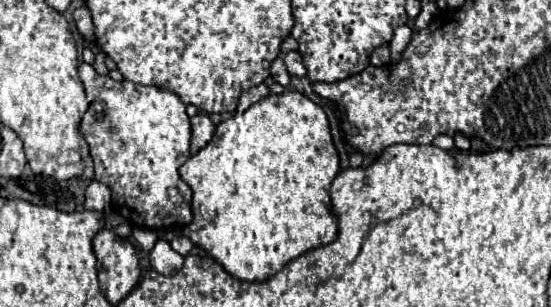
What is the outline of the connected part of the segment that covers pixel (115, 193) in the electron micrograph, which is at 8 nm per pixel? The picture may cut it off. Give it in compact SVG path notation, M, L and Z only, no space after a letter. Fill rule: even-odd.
M80 63L78 75L86 95L92 99L80 121L80 131L90 147L94 179L108 185L112 191L114 211L126 221L132 221L132 227L142 229L166 231L188 225L192 189L178 175L178 167L190 157L192 131L190 117L180 97L152 85L102 77L88 63Z

